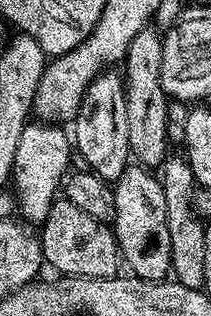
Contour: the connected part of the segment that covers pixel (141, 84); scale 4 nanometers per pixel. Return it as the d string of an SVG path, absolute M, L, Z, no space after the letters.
M154 26L143 27L133 41L129 41L125 60L125 90L127 93L127 120L129 121L129 149L136 164L152 169L162 168L169 158L167 122L169 96L163 92L159 80L163 60L163 35Z

